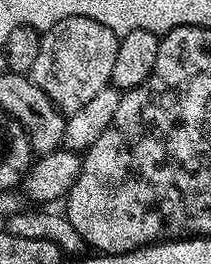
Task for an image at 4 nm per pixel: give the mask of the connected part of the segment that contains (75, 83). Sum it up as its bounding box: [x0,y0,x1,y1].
[31,17,120,115]

